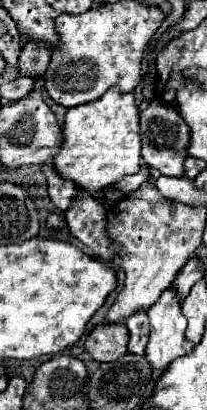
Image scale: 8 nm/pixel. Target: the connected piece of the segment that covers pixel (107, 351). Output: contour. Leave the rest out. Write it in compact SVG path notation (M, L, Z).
M97 324L85 340L85 350L97 362L113 362L127 352L129 332L123 324Z

